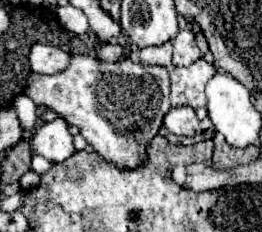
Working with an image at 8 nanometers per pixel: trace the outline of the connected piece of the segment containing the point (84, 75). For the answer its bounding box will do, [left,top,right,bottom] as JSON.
[26,54,170,168]

